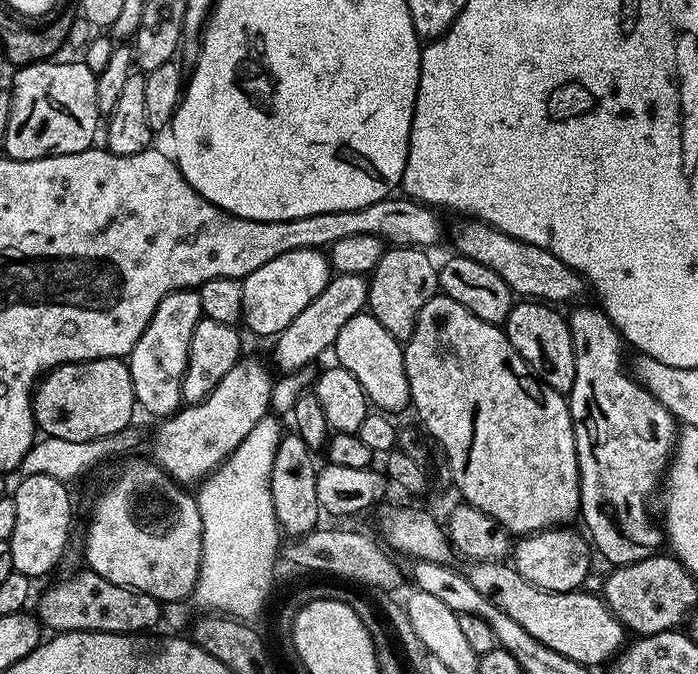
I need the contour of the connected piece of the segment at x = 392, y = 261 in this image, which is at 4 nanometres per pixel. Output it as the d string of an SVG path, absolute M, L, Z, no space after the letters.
M392 246L382 254L378 266L367 277L368 315L378 318L378 323L394 339L406 342L414 334L414 326L418 322L418 314L422 314L422 306L437 295L440 287L440 273L437 265L427 256L420 246Z

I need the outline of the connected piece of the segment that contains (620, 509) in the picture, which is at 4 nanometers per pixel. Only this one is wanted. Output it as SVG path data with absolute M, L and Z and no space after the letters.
M583 304L576 306L581 308L573 307L573 312L566 316L570 338L574 342L574 386L566 399L572 415L580 471L578 516L581 521L584 519L591 547L598 556L600 551L601 558L609 560L612 566L633 564L650 554L648 536L659 537L662 532L661 525L657 521L655 524L648 513L648 503L655 492L657 495L674 455L678 421L658 398L654 398L654 394L650 394L650 390L636 381L635 375L626 367L626 360L624 364L626 341L612 325L612 319L599 307Z

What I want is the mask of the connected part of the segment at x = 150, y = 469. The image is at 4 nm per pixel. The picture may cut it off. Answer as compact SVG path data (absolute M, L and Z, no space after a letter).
M151 459L136 460L92 508L88 533L84 536L87 567L106 582L152 595L159 602L184 602L195 593L202 562L202 518L195 495L181 486Z

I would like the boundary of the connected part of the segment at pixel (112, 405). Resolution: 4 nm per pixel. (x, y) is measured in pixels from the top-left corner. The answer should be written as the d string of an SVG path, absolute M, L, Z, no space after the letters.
M121 357L83 360L73 364L60 364L50 372L45 372L32 393L32 416L36 419L36 427L44 436L66 438L66 442L90 442L98 438L106 438L112 434L112 428L122 430L133 423L132 411L138 405L134 394L134 382L130 378L127 363Z

